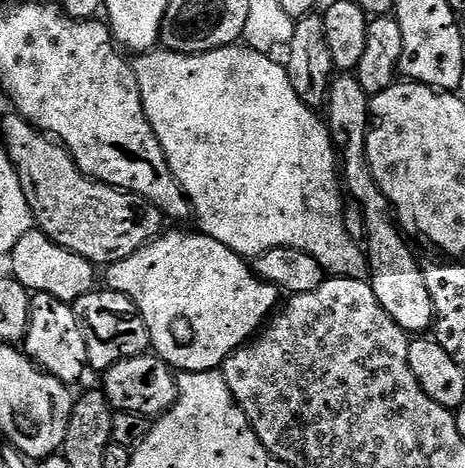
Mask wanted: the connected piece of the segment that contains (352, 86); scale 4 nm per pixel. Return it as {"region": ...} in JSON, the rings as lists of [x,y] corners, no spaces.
{"region":[[[336,75],[332,78],[332,86],[328,88],[328,99],[326,102],[326,124],[328,133],[332,137],[335,150],[338,154],[339,164],[342,166],[342,185],[346,190],[347,196],[352,197],[360,204],[360,209],[364,212],[364,225],[368,228],[368,245],[366,244],[366,256],[368,258],[368,277],[374,295],[378,295],[378,303],[382,303],[382,311],[398,323],[404,332],[409,335],[424,335],[433,328],[436,312],[432,306],[432,296],[430,291],[426,291],[426,279],[421,272],[422,265],[416,262],[414,254],[408,250],[409,242],[402,232],[399,224],[394,220],[394,210],[386,195],[378,187],[374,175],[370,171],[368,162],[368,131],[370,128],[370,94],[362,91],[362,83],[355,75]]]}

